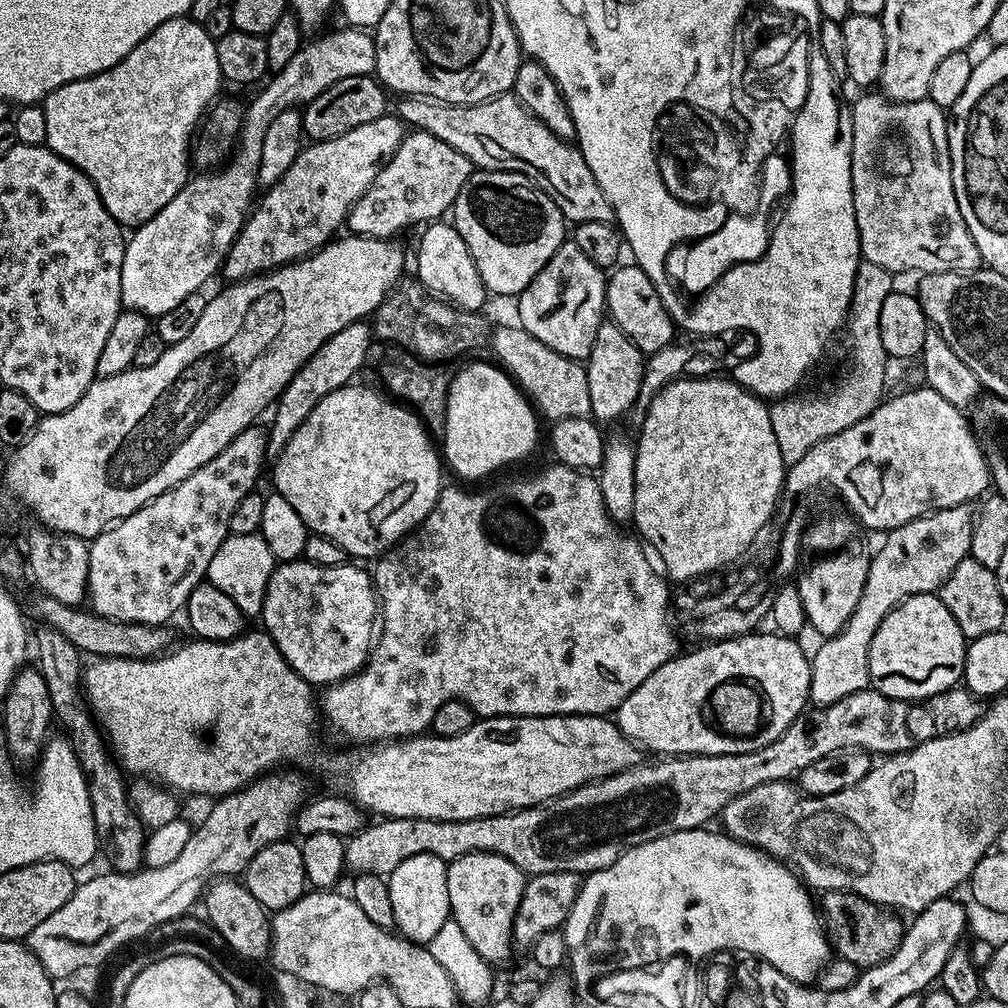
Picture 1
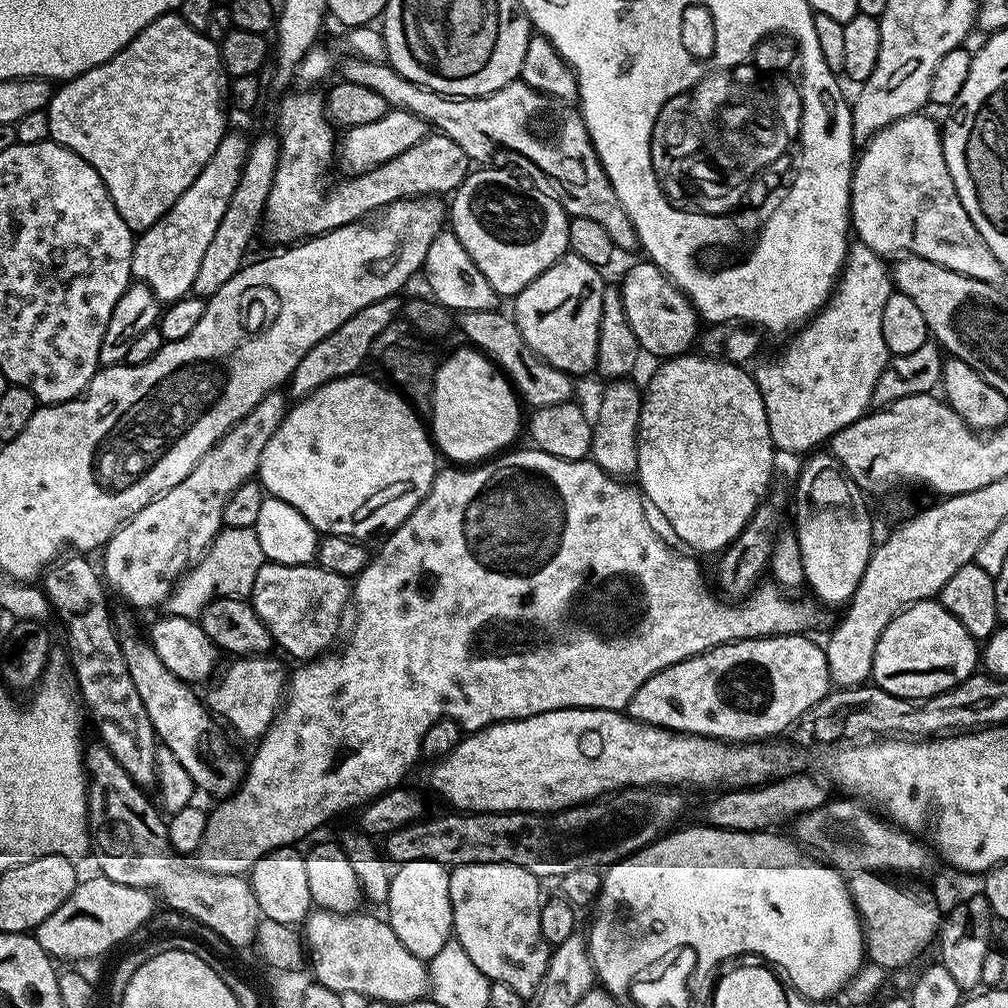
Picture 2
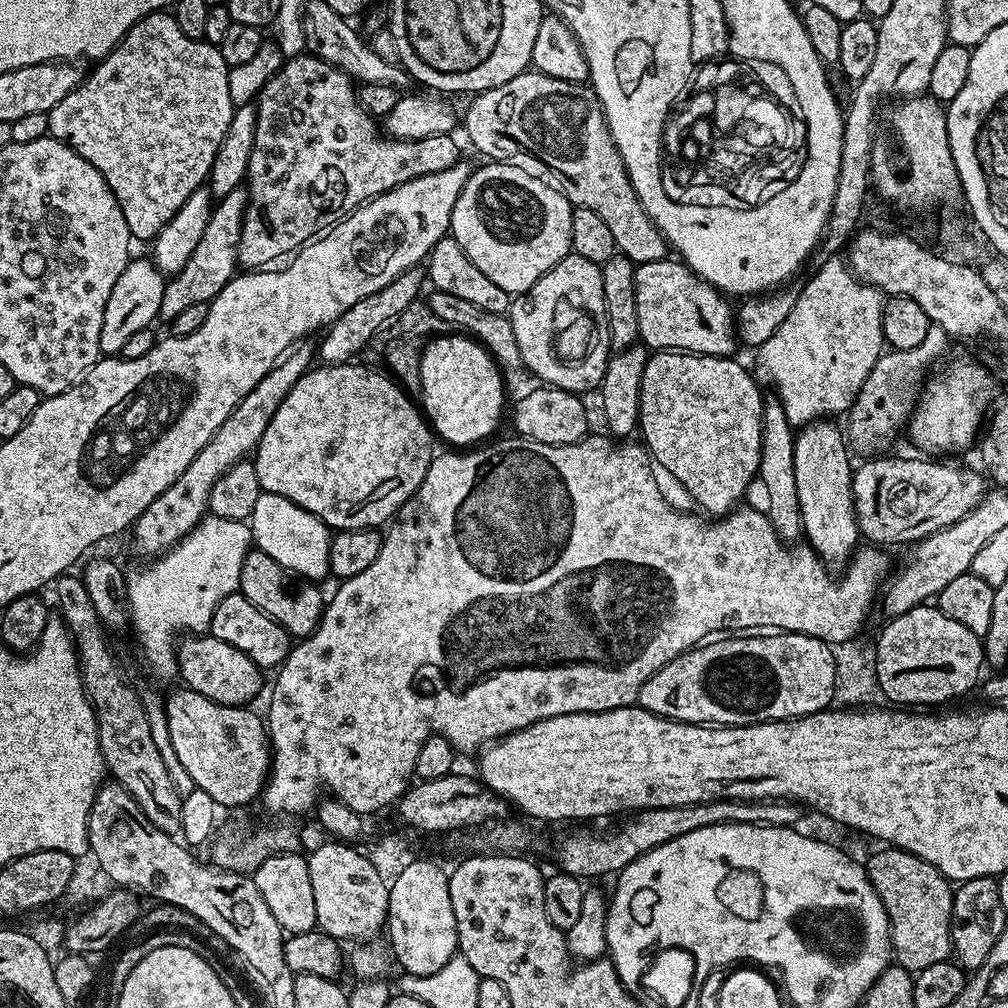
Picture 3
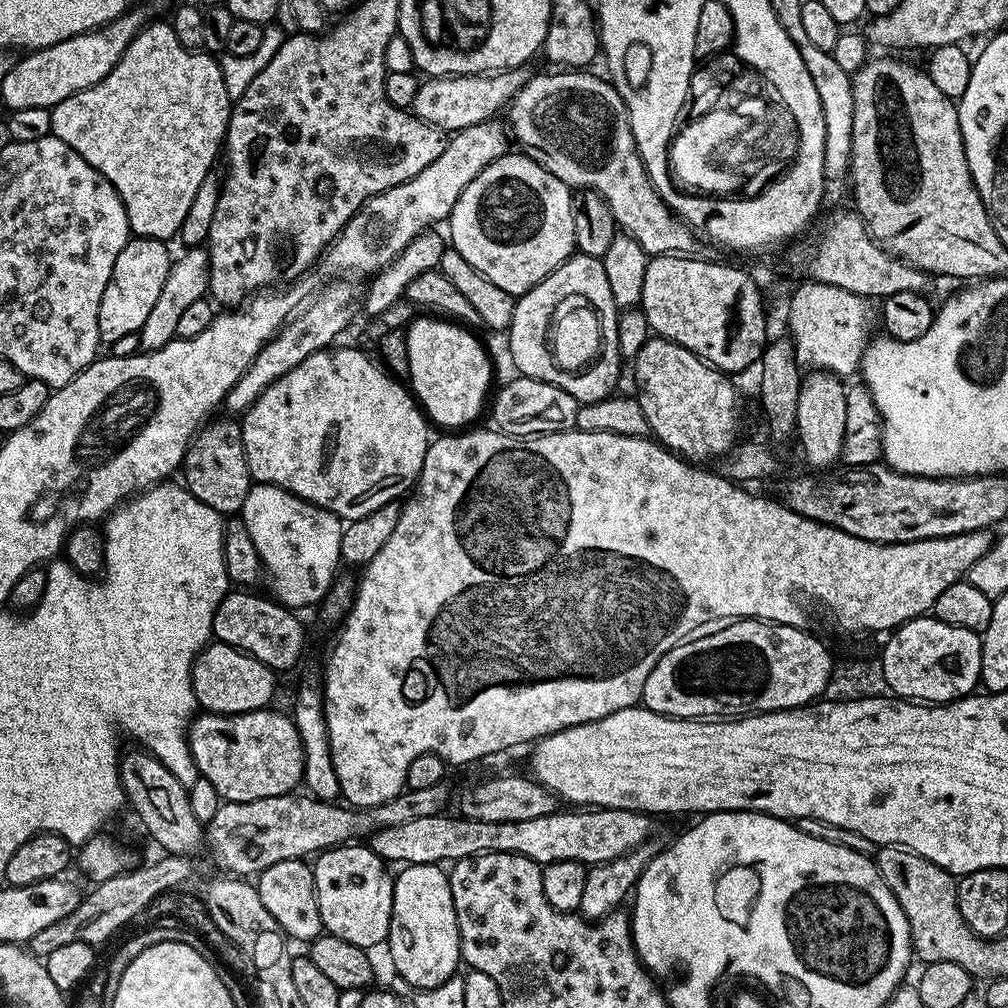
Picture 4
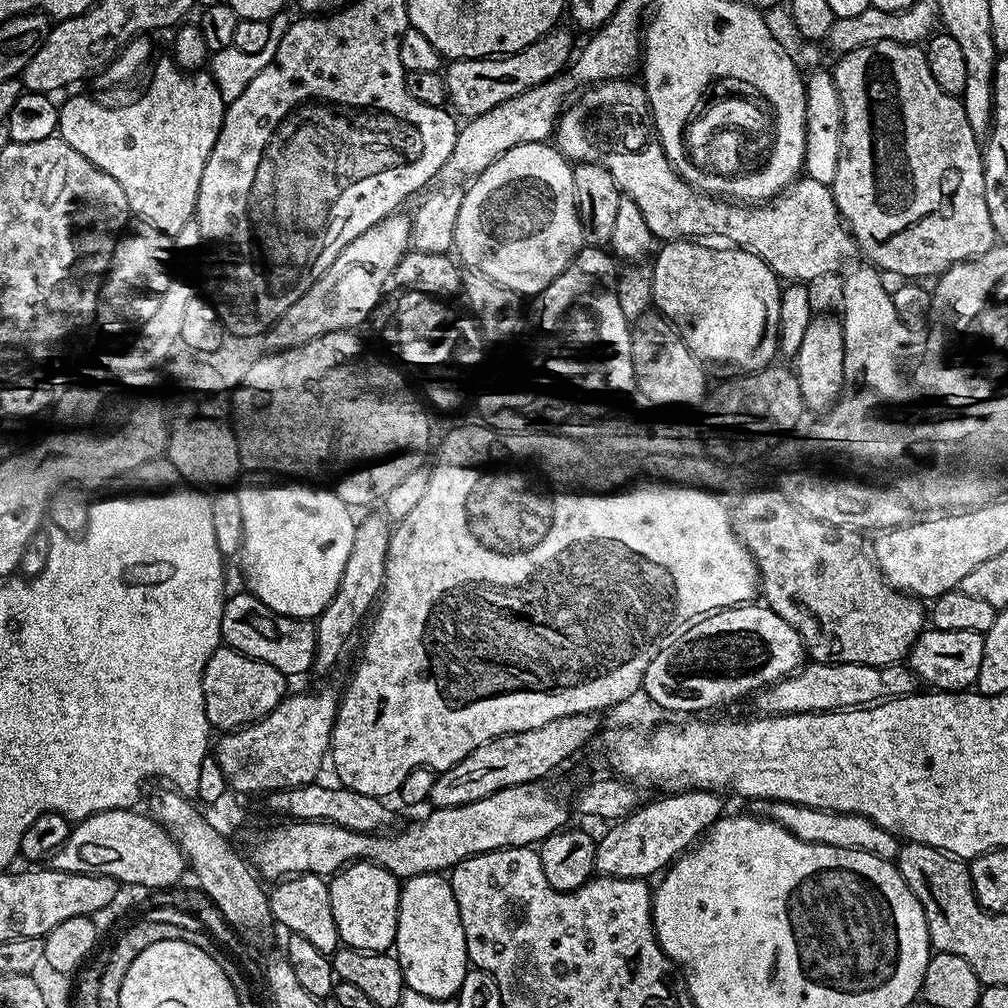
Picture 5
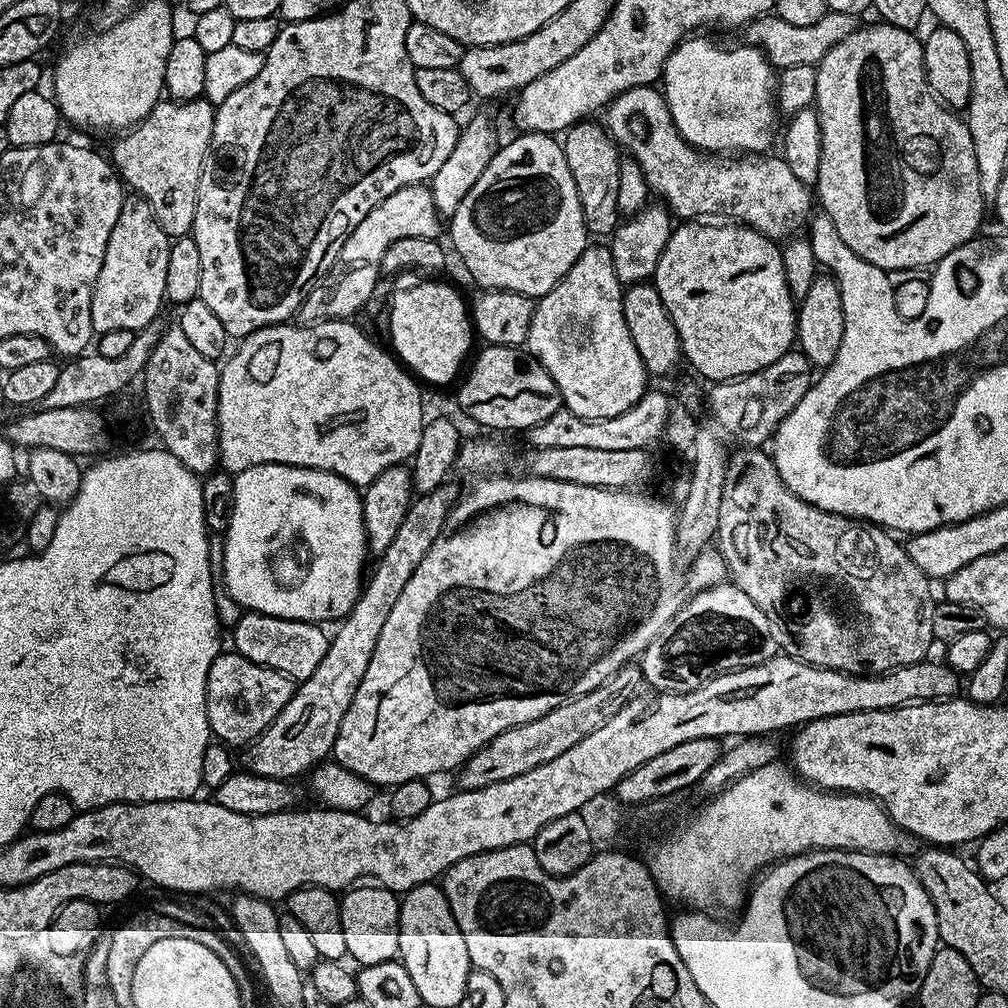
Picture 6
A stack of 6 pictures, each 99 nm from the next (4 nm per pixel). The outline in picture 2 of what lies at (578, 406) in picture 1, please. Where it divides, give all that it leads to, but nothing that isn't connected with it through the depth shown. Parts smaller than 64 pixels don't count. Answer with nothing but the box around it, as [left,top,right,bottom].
[458,310,573,409]

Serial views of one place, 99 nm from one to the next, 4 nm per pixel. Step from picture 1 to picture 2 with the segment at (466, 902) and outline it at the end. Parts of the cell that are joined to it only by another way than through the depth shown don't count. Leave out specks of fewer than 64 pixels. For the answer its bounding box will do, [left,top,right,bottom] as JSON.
[448,864,550,996]

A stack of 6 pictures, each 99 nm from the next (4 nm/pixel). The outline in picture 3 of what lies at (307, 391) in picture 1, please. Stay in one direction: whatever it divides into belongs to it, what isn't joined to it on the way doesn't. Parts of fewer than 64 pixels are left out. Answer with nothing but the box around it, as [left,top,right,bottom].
[318,266,426,364]

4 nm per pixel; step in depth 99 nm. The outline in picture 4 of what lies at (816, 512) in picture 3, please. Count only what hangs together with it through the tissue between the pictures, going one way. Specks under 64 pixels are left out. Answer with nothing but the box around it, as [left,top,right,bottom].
[795,370,846,468]

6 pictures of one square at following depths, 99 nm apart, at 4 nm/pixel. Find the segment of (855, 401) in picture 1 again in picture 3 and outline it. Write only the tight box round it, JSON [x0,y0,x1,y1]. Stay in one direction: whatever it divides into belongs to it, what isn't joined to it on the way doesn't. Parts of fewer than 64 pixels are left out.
[754,255,885,430]

